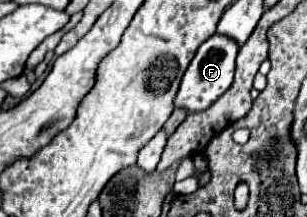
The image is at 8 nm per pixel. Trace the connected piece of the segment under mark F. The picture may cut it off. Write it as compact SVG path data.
M211 35L195 53L191 65L187 67L179 93L175 97L175 105L177 107L185 107L187 111L203 111L207 109L215 99L219 99L227 87L231 87L233 83L233 71L235 71L235 57L239 53L239 45L233 43L233 39L225 37L225 35Z

